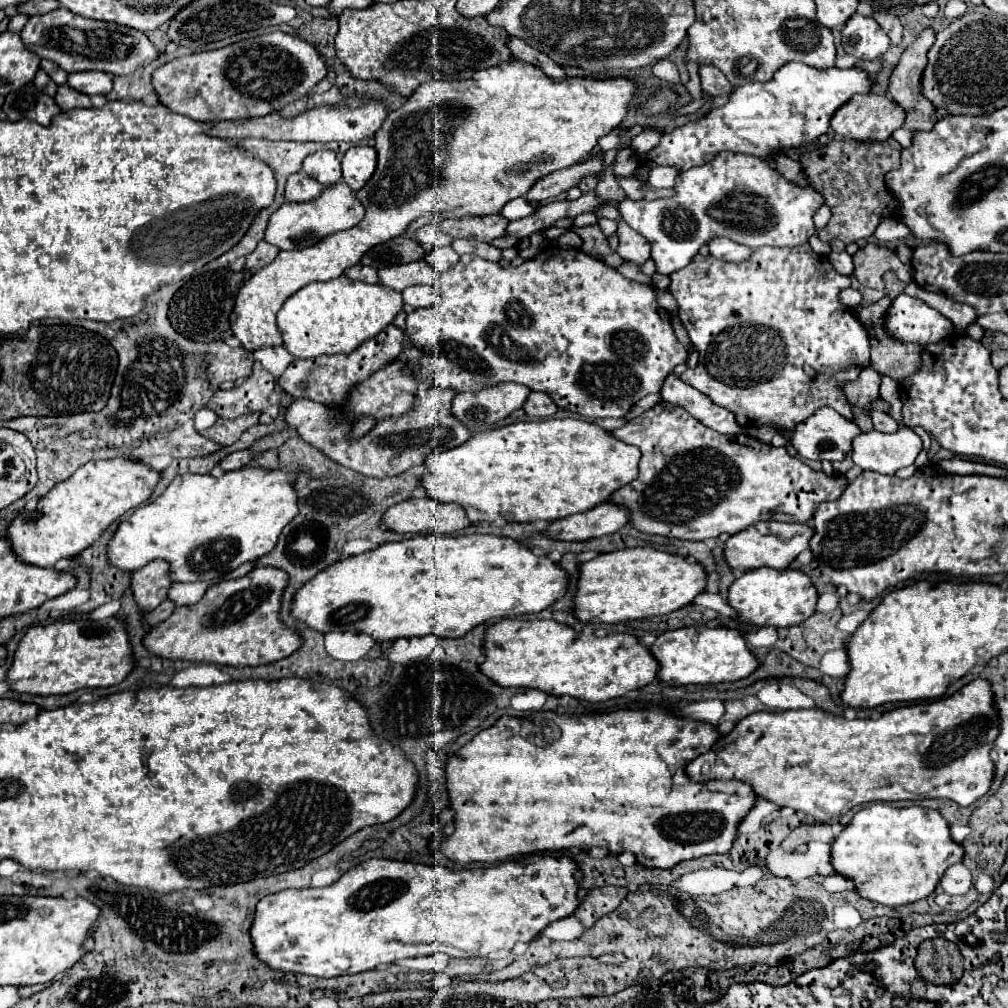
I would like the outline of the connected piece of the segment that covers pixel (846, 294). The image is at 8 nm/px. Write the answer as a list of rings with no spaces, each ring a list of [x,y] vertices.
[[[848,287],[848,289],[844,289],[844,291],[842,291],[842,303],[844,303],[846,307],[854,309],[860,301],[862,301],[862,295],[860,295],[856,289]]]

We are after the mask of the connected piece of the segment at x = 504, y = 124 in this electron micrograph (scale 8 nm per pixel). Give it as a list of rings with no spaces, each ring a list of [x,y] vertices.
[[[510,61],[482,69],[466,81],[424,83],[402,107],[388,115],[382,131],[378,131],[378,137],[374,139],[378,165],[370,181],[356,193],[356,199],[366,209],[366,217],[356,227],[332,233],[308,249],[280,251],[270,265],[254,273],[238,291],[236,305],[230,315],[234,335],[248,351],[256,351],[264,345],[282,345],[276,315],[288,297],[310,283],[340,277],[346,267],[358,265],[370,247],[396,239],[412,221],[426,213],[440,213],[446,219],[500,213],[508,201],[526,195],[538,179],[584,161],[598,145],[598,139],[620,125],[634,89],[636,85],[626,79],[566,79],[562,83],[552,83],[538,67],[524,61]]]

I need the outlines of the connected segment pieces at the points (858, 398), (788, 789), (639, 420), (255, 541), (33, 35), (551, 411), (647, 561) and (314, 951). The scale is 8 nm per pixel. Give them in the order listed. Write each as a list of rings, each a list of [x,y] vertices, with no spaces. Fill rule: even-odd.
[[[866,367],[856,381],[846,383],[846,397],[850,405],[868,407],[872,401],[880,397],[878,387],[880,387],[880,373],[874,371],[872,367]]]
[[[974,679],[968,685],[964,685],[960,691],[950,695],[950,697],[942,697],[942,699],[936,699],[936,701],[930,701],[930,703],[916,703],[916,705],[896,707],[896,709],[886,711],[880,719],[852,719],[852,721],[848,721],[842,715],[832,715],[832,713],[822,711],[822,709],[752,713],[752,715],[744,717],[742,721],[738,721],[734,731],[730,735],[722,737],[708,753],[704,753],[704,755],[696,757],[692,763],[688,763],[686,773],[694,781],[708,781],[708,779],[740,779],[740,781],[746,781],[746,783],[752,785],[752,789],[754,789],[754,793],[758,797],[768,799],[768,801],[772,801],[772,803],[776,803],[780,807],[790,807],[794,811],[806,813],[814,821],[832,821],[834,817],[840,817],[840,815],[848,813],[852,807],[864,805],[864,803],[916,801],[920,797],[952,799],[960,807],[970,807],[982,795],[986,795],[990,791],[990,785],[992,785],[992,779],[994,779],[994,761],[990,759],[990,751],[994,749],[994,741],[998,739],[998,735],[1000,735],[1000,715],[998,715],[998,709],[996,709],[996,697],[994,697],[992,685],[986,679]]]
[[[666,401],[656,403],[652,409],[628,421],[626,427],[612,431],[612,435],[624,443],[636,445],[642,451],[642,459],[638,477],[626,487],[618,489],[610,501],[626,505],[632,511],[632,527],[654,535],[704,541],[722,533],[734,535],[760,521],[806,523],[814,517],[818,503],[838,499],[842,489],[848,487],[848,479],[840,473],[826,475],[824,471],[814,471],[798,457],[788,455],[784,447],[772,447],[770,443],[762,443],[750,435],[718,435],[688,415],[682,407]]]
[[[242,467],[226,471],[220,477],[214,475],[180,475],[168,489],[154,501],[138,507],[116,531],[108,545],[108,559],[114,567],[124,571],[136,571],[154,559],[164,559],[172,565],[170,577],[174,581],[208,581],[226,571],[234,571],[246,561],[260,559],[270,553],[278,543],[282,527],[298,515],[298,493],[294,491],[298,475],[282,469]]]
[[[64,7],[44,15],[34,15],[22,29],[22,41],[42,59],[52,59],[64,71],[104,71],[110,75],[130,75],[138,67],[144,67],[160,57],[156,45],[142,33],[130,27],[92,21],[82,15],[74,15]]]
[[[530,393],[526,399],[524,411],[530,419],[546,419],[556,415],[558,405],[546,393]]]
[[[652,547],[620,549],[602,553],[580,565],[576,591],[576,617],[584,623],[620,623],[666,615],[690,605],[706,589],[706,569],[688,557],[672,555]]]
[[[520,855],[516,859],[508,859],[506,863],[490,865],[490,867],[474,867],[474,869],[450,869],[442,865],[426,865],[426,863],[412,863],[412,861],[394,861],[394,859],[368,859],[360,863],[358,867],[346,871],[336,883],[322,887],[322,889],[284,889],[280,893],[264,897],[256,905],[256,919],[252,923],[252,941],[256,955],[268,963],[272,969],[282,971],[294,971],[314,977],[338,977],[338,975],[352,975],[376,969],[378,965],[388,965],[394,961],[400,961],[404,957],[422,957],[432,953],[446,953],[450,957],[478,957],[478,955],[490,955],[494,951],[512,951],[516,943],[530,943],[534,941],[544,927],[550,923],[564,919],[568,915],[574,915],[578,909],[578,875],[580,867],[574,859],[562,855],[562,857],[550,857],[550,855]]]

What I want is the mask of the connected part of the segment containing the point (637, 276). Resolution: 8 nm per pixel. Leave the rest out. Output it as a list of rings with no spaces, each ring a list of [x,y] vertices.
[[[622,263],[620,267],[618,267],[618,271],[624,275],[624,277],[628,277],[628,279],[632,279],[632,281],[638,281],[638,283],[644,283],[644,285],[650,285],[652,287],[652,279],[648,277],[648,275],[644,275],[640,269],[638,269],[638,265],[632,265],[632,263]]]

